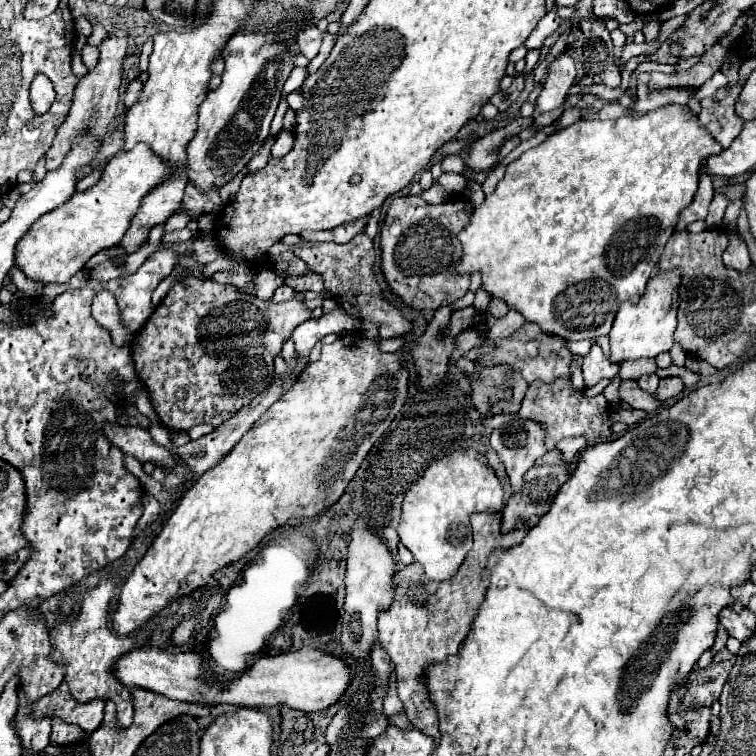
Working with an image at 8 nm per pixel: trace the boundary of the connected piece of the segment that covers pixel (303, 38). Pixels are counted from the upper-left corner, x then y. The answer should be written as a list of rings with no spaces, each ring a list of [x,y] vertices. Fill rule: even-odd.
[[[317,26],[313,28],[307,28],[305,32],[301,32],[297,36],[297,44],[299,44],[299,50],[303,56],[307,56],[309,60],[313,60],[317,54],[319,54],[319,46],[321,46],[321,30]]]

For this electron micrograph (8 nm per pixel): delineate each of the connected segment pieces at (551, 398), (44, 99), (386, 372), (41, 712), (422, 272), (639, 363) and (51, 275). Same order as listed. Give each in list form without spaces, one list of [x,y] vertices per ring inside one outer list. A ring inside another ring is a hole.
[[[535,380],[525,398],[523,398],[523,406],[517,414],[519,418],[533,418],[537,422],[543,422],[547,426],[547,438],[545,438],[545,446],[549,450],[555,448],[555,444],[563,438],[571,438],[571,436],[583,436],[587,438],[587,442],[595,444],[595,442],[607,442],[613,438],[611,432],[611,408],[605,400],[603,394],[595,396],[593,402],[583,396],[581,390],[573,390],[569,382],[565,380],[555,380],[553,384],[545,384],[541,380]]]
[[[37,74],[33,78],[29,94],[31,94],[31,106],[33,106],[33,110],[39,115],[48,112],[51,104],[53,104],[53,100],[55,100],[53,84],[51,84],[51,80],[45,74]]]
[[[341,336],[333,344],[323,344],[321,360],[309,364],[293,388],[255,422],[221,464],[205,472],[179,500],[143,560],[127,576],[111,620],[113,630],[119,636],[133,634],[171,602],[205,588],[215,572],[241,560],[275,528],[287,524],[291,518],[315,518],[327,506],[333,506],[343,496],[375,440],[405,404],[407,386],[409,372],[401,366],[401,358],[381,352],[373,342],[357,336]]]
[[[63,682],[53,694],[41,698],[33,706],[33,716],[61,718],[67,724],[77,724],[83,732],[91,734],[103,720],[103,706],[105,706],[103,700],[77,704],[69,694],[69,686]]]
[[[417,196],[395,198],[381,226],[381,272],[397,298],[413,310],[437,310],[463,298],[469,276],[459,276],[455,264],[461,256],[457,234],[469,224],[473,204],[469,200],[429,206]]]
[[[645,358],[645,360],[633,360],[633,362],[623,362],[619,376],[621,378],[633,378],[637,380],[641,374],[651,374],[657,370],[657,364],[653,358]]]
[[[137,144],[131,152],[119,152],[105,166],[95,186],[85,192],[75,192],[73,200],[41,216],[41,220],[29,228],[21,244],[17,244],[17,268],[33,282],[69,282],[71,276],[83,270],[91,256],[121,242],[143,196],[175,170],[177,168],[155,156],[147,144]]]

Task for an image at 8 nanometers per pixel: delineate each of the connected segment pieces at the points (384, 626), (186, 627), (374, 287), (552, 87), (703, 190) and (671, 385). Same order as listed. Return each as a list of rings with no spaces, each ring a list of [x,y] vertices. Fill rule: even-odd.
[[[473,514],[473,548],[467,554],[465,562],[457,574],[445,582],[433,582],[425,576],[421,564],[409,564],[395,574],[395,596],[387,610],[379,616],[379,642],[387,650],[391,662],[397,668],[397,692],[407,712],[407,718],[423,734],[439,740],[437,730],[437,710],[433,708],[427,688],[421,682],[421,670],[429,662],[441,662],[447,656],[453,656],[465,636],[469,634],[471,622],[477,616],[481,600],[485,596],[487,584],[481,580],[487,558],[497,544],[501,534],[501,514]]]
[[[195,618],[183,620],[183,622],[175,628],[175,632],[173,632],[173,644],[177,644],[177,646],[179,646],[179,644],[185,644],[185,642],[191,638],[191,632],[193,632],[195,624],[197,624]]]
[[[365,232],[357,234],[347,244],[335,244],[335,242],[307,242],[303,248],[297,248],[295,254],[317,274],[323,276],[325,288],[331,292],[333,300],[349,312],[349,316],[357,320],[367,320],[377,324],[381,338],[395,338],[403,336],[413,330],[413,326],[403,318],[401,310],[393,304],[385,302],[381,296],[381,288],[375,282],[373,276],[373,262],[375,262],[375,250],[373,240],[365,236]]]
[[[563,52],[549,64],[547,80],[537,98],[537,108],[541,112],[551,112],[559,108],[573,84],[575,84],[575,64],[573,58],[567,52]]]
[[[701,174],[699,176],[699,190],[697,190],[693,202],[683,210],[683,214],[681,214],[679,222],[677,222],[677,228],[685,230],[687,224],[691,224],[695,220],[705,220],[707,208],[709,208],[711,200],[713,200],[713,194],[715,194],[715,190],[713,190],[711,176],[709,174]]]
[[[663,378],[659,382],[659,388],[657,388],[657,398],[659,400],[669,400],[673,396],[677,396],[679,392],[683,390],[683,382],[679,378]]]

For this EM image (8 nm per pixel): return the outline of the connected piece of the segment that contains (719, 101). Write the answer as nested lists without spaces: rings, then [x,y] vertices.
[[[735,84],[733,88],[721,88],[715,96],[701,100],[701,114],[699,122],[713,134],[713,138],[723,146],[729,144],[739,136],[743,128],[743,120],[735,114],[735,100],[741,92],[743,84]]]

